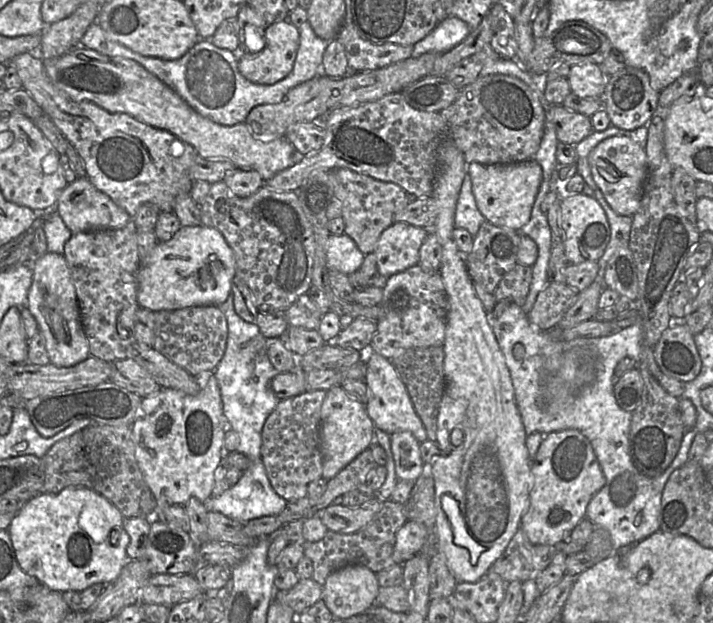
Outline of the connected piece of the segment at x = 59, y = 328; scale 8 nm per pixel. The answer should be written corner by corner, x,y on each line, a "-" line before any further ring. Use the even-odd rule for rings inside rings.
46,252
32,262
32,270
33,280
26,308
44,336
50,363
58,367
71,367
86,360
90,356
89,344
81,322
75,286
64,255

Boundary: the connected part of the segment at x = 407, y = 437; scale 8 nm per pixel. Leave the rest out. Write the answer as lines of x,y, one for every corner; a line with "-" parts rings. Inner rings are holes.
408,431
391,434
390,442
398,481
415,482
424,465
420,455
420,443

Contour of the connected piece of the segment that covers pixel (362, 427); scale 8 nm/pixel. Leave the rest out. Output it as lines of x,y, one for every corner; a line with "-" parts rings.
341,387
326,391
321,407
320,446
322,453
322,478
329,481
335,477
361,452
374,443
375,426
365,406
350,397

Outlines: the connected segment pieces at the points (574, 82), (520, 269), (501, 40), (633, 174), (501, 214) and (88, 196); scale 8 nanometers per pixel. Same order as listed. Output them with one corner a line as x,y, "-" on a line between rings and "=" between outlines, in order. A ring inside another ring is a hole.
595,63
573,65
567,76
571,92
581,98
601,99
606,85
607,76
=
517,264
504,275
493,292
497,301
511,299
522,307
526,301
532,282
532,266
=
494,2
489,10
491,41
490,46
505,59
515,60
518,44
515,24
507,12
506,4
=
613,136
601,141
588,155
594,182
609,206
617,214
633,216
639,209
648,163
644,149
626,136
=
534,159
508,164
467,164
472,191
479,211
485,219
501,227
519,231
529,221
532,207
542,181
542,168
=
87,176
77,178
61,192
56,211
73,234
85,231
120,229
131,223
129,214
113,202
105,193
99,191

